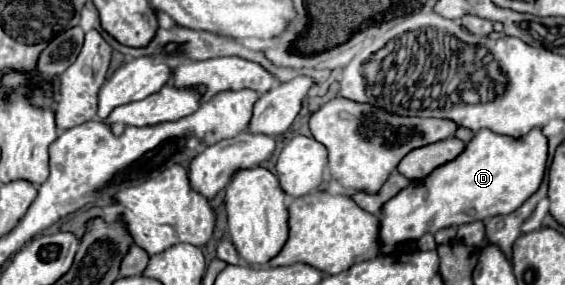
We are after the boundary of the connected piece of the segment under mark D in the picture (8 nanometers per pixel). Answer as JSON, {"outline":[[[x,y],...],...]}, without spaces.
{"outline":[[[490,129],[478,131],[462,155],[450,161],[450,165],[442,165],[442,169],[430,173],[430,177],[422,179],[418,189],[402,189],[398,197],[392,197],[384,205],[380,225],[382,253],[394,251],[398,243],[420,239],[424,233],[436,233],[444,227],[516,211],[532,193],[538,191],[546,173],[546,161],[548,139],[542,129],[532,129],[520,139],[498,135]]]}

